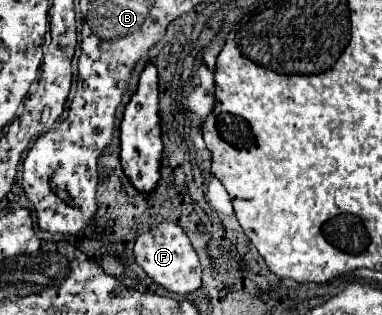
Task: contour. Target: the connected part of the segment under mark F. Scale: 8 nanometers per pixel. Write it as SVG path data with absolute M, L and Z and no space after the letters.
M161 223L155 229L139 235L135 241L135 259L145 269L145 273L167 291L187 295L201 287L201 265L197 253L191 247L185 231L175 223Z

